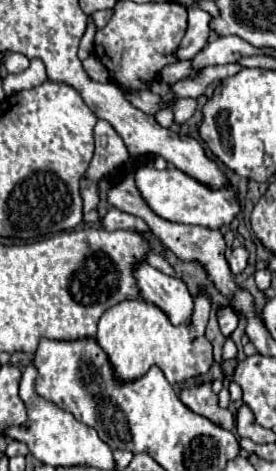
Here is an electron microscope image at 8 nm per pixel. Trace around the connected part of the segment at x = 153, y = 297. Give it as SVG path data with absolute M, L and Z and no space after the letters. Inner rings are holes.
M147 262L135 264L133 278L141 298L147 298L147 302L155 302L155 306L167 310L167 314L171 314L171 322L183 322L183 318L191 314L191 294L181 278L167 276Z

